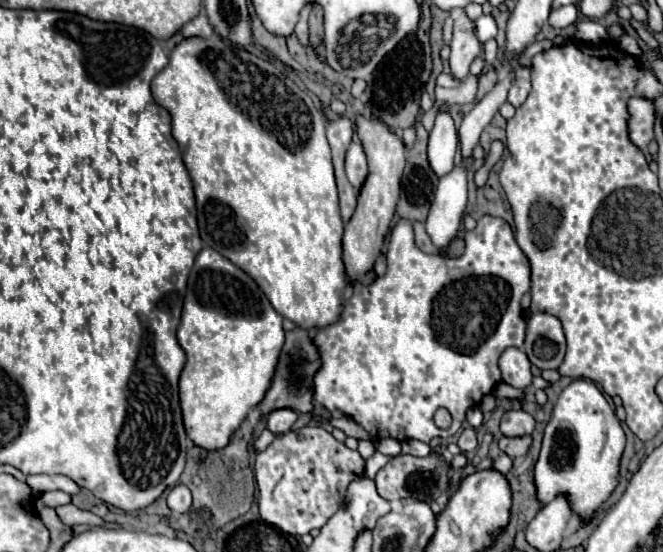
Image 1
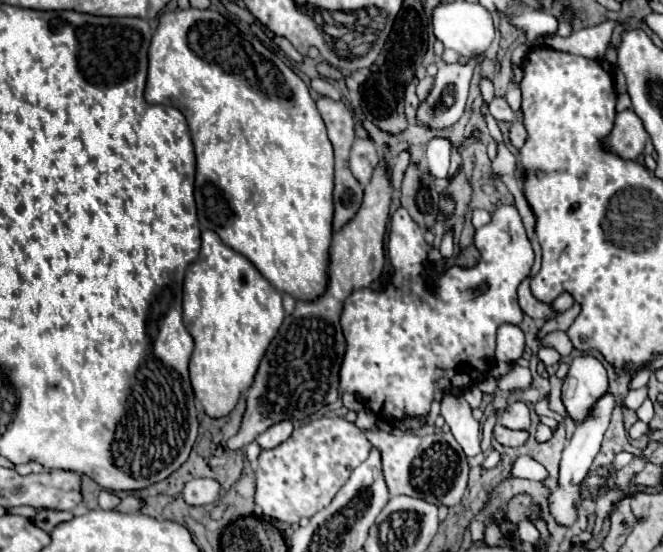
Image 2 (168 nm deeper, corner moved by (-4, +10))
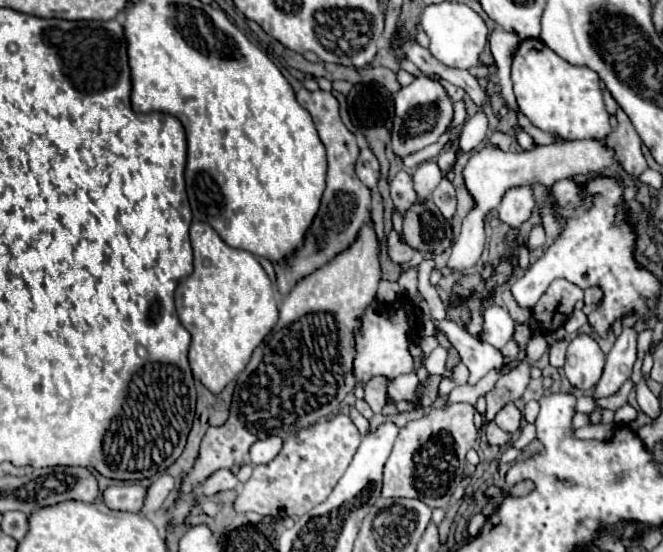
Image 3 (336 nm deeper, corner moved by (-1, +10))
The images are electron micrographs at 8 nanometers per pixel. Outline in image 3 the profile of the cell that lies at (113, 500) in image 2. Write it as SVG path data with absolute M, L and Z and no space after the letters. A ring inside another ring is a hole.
M120 485L120 487L108 487L102 493L102 501L110 509L120 509L120 511L140 511L142 501L146 495L146 487L140 485Z

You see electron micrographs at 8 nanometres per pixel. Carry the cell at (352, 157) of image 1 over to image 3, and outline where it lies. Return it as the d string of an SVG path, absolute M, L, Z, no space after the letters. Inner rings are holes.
M366 145L360 149L360 157L358 157L358 161L356 161L356 175L358 175L358 179L360 179L366 187L370 187L370 189L376 187L376 181L378 181L378 177L380 177L378 159L374 157L372 149L366 147Z

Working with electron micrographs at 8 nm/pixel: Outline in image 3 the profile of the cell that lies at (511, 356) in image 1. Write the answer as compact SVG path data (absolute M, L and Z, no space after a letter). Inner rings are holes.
M492 303L484 311L484 333L482 339L496 349L502 349L514 335L514 321L506 309Z

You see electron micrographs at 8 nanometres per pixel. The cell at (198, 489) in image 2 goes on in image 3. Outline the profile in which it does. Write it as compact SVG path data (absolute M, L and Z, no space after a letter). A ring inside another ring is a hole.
M220 469L216 473L212 473L210 477L206 477L206 481L202 483L202 493L204 495L216 495L218 491L228 491L228 489L236 489L238 487L238 479L236 475L232 475L228 469Z

